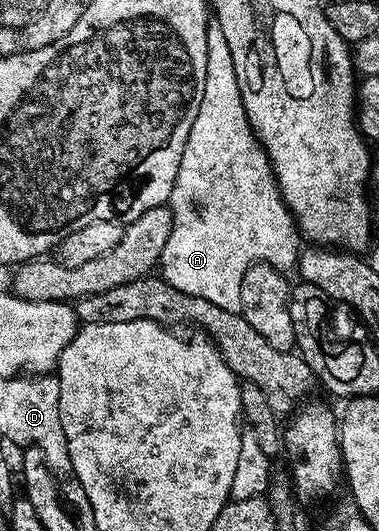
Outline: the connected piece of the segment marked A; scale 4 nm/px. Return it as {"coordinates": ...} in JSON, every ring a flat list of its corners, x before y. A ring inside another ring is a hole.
{"coordinates":[[215,19,209,20,206,31,206,83,202,87,202,103,198,107,198,115,194,115,194,127,190,127,186,147,178,163,178,175,170,202,172,230,170,239,166,239,166,247,162,247,158,266,159,276,170,283,170,287,178,287,178,291,186,295,198,295,198,299,210,299,210,303,226,307,226,311,240,312,242,275,246,275,251,265,270,265,270,257,262,245,252,245,250,231,236,231,236,225,220,225,220,183,228,183,228,177,236,177,234,173,256,173,256,165,264,165,267,161,266,151,254,135,242,107,242,91,238,91,238,75,234,75,234,59,230,59,226,35,222,35,222,27]]}

